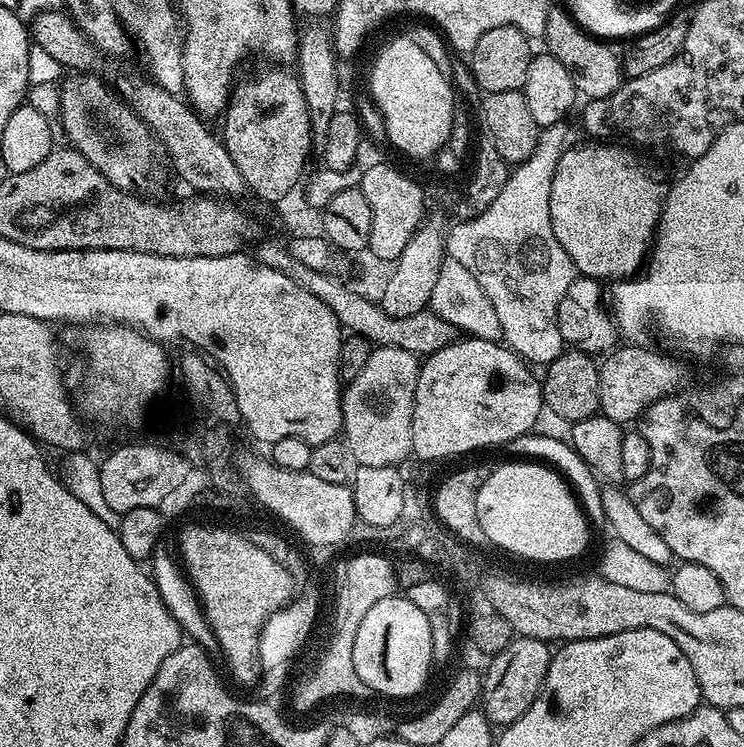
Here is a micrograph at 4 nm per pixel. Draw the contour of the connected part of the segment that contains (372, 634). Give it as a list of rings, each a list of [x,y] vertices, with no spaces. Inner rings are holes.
[[[397,594],[382,598],[382,602],[370,606],[366,618],[362,618],[362,626],[358,626],[358,638],[354,638],[354,670],[358,670],[364,680],[384,692],[412,692],[412,689],[417,690],[421,680],[430,678],[432,663],[434,657],[430,622],[426,622],[426,614],[422,614],[422,610],[418,610],[418,606],[414,606],[414,602],[410,602],[407,595]]]

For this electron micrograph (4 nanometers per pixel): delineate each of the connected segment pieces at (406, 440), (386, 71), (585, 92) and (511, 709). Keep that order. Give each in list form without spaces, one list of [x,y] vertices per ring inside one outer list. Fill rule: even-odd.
[[[394,346],[373,347],[370,358],[366,358],[366,366],[362,366],[362,370],[358,370],[358,374],[353,380],[347,381],[346,387],[343,389],[340,398],[340,409],[342,410],[342,440],[347,447],[349,457],[359,466],[400,466],[403,465],[404,459],[412,456],[412,423],[414,422],[414,398],[416,397],[416,387],[418,386],[418,378],[420,377],[421,361],[414,354],[410,354],[410,350],[398,350]]]
[[[412,39],[392,40],[377,54],[368,88],[384,115],[384,132],[398,151],[432,158],[452,139],[452,123],[458,118],[453,81]]]
[[[554,6],[546,14],[546,30],[542,37],[543,47],[566,70],[570,73],[570,78],[574,82],[577,93],[585,101],[606,98],[618,90],[622,83],[622,56],[618,51],[611,48],[611,43],[603,39],[597,39],[578,24],[571,13],[564,6]]]
[[[516,636],[487,661],[488,673],[485,671],[482,676],[482,711],[493,725],[507,726],[526,714],[544,684],[551,661],[552,652],[545,641],[525,636]]]

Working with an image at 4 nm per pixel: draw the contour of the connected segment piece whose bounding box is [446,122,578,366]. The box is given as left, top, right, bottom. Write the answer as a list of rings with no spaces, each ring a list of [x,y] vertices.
[[[561,122],[554,126],[546,126],[540,129],[538,146],[534,150],[534,154],[530,154],[530,158],[526,158],[526,162],[515,165],[509,171],[508,181],[502,190],[499,191],[498,198],[494,199],[494,202],[482,212],[480,217],[475,217],[472,220],[460,220],[454,223],[456,225],[452,229],[449,227],[446,232],[447,255],[451,259],[462,262],[462,266],[466,266],[466,270],[470,270],[470,274],[474,274],[474,278],[478,278],[478,282],[482,282],[482,290],[485,291],[486,296],[494,305],[494,310],[498,313],[498,320],[503,328],[503,341],[525,361],[531,362],[533,365],[540,364],[539,366],[546,366],[554,358],[560,356],[560,353],[564,350],[564,343],[557,324],[557,310],[564,294],[566,294],[568,288],[570,288],[571,284],[578,277],[576,267],[570,260],[569,254],[562,248],[562,244],[558,242],[558,238],[554,235],[554,228],[550,224],[550,182],[554,182],[554,170],[558,170],[558,158],[562,158],[565,148],[569,147],[570,144],[566,125],[567,123]]]

